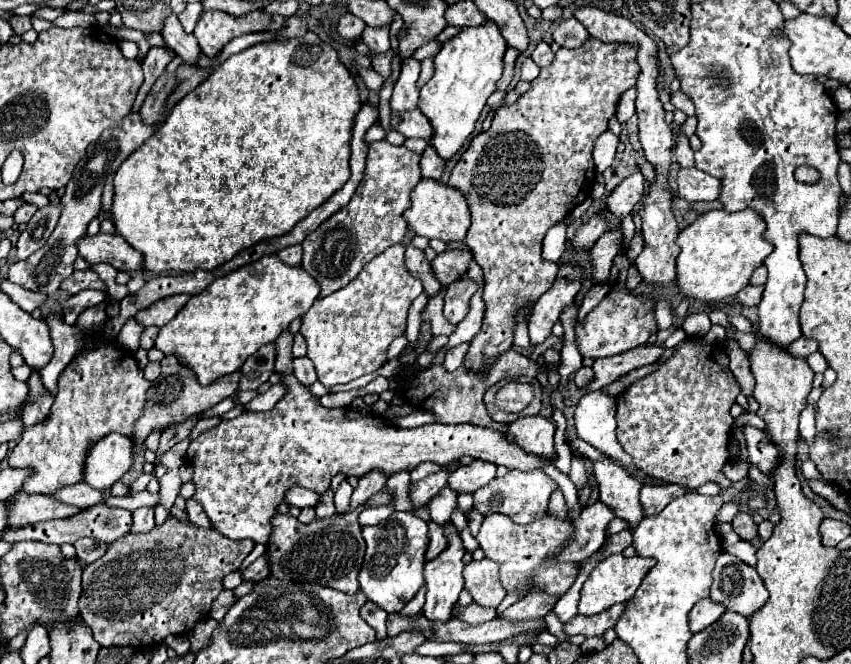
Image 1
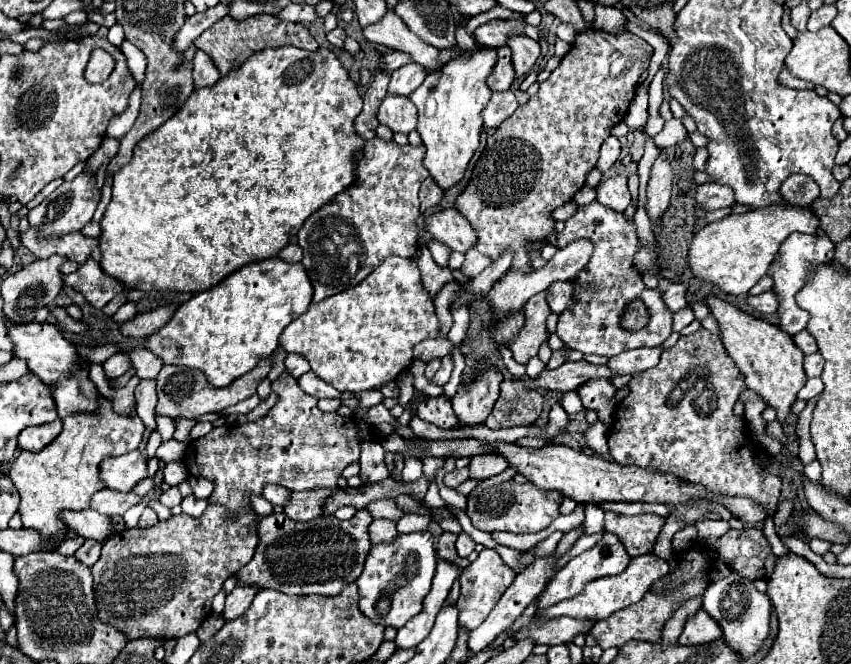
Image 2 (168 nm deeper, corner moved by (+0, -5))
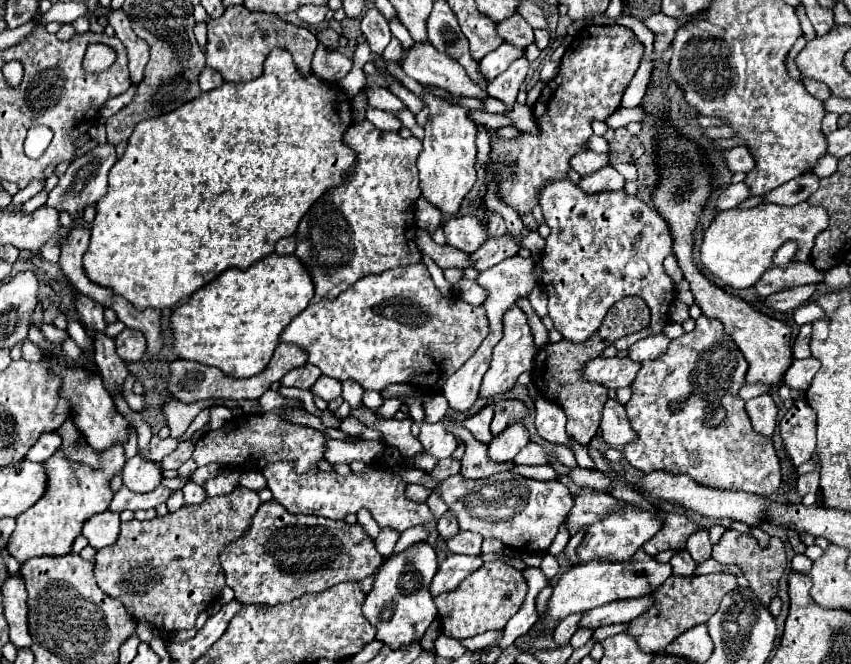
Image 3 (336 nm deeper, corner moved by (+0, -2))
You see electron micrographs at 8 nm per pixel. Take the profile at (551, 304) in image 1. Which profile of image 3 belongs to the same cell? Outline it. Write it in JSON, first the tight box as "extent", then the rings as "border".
{"extent":[481,308,537,400],"border":[[[509,308],[505,314],[503,314],[503,338],[501,342],[493,348],[493,356],[491,356],[491,364],[489,364],[489,370],[485,372],[483,376],[483,382],[481,382],[481,398],[485,400],[493,400],[495,396],[499,394],[505,394],[509,392],[517,378],[523,374],[523,372],[529,372],[531,366],[533,366],[533,358],[537,354],[537,346],[533,342],[533,334],[529,330],[529,324],[527,324],[527,316],[517,308]]]}

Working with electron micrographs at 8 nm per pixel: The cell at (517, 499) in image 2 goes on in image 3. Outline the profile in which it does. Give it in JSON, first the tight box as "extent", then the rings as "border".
{"extent":[439,474,573,554],"border":[[[457,474],[443,480],[439,486],[439,496],[457,516],[461,530],[477,532],[483,538],[497,538],[507,548],[525,550],[529,554],[541,554],[549,550],[553,538],[559,532],[559,526],[565,522],[573,506],[569,488],[559,480],[539,482],[523,476],[501,482],[495,478],[469,480]]]}

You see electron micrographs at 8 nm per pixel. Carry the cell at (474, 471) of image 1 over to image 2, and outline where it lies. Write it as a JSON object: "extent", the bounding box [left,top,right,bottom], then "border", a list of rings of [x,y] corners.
{"extent":[469,455,509,481],"border":[[[479,455],[471,459],[469,465],[469,475],[475,481],[483,481],[491,475],[497,475],[501,471],[505,471],[509,465],[503,461],[503,457],[495,457],[495,455]]]}

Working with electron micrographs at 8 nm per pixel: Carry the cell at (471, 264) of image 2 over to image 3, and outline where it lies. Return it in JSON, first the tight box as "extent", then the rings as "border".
{"extent":[471,232,519,270],"border":[[[509,232],[499,236],[499,238],[489,238],[473,256],[471,256],[471,262],[473,262],[473,268],[477,270],[487,270],[491,266],[495,266],[497,262],[505,260],[505,258],[511,258],[517,254],[519,250],[519,238],[517,236],[511,236]]]}

